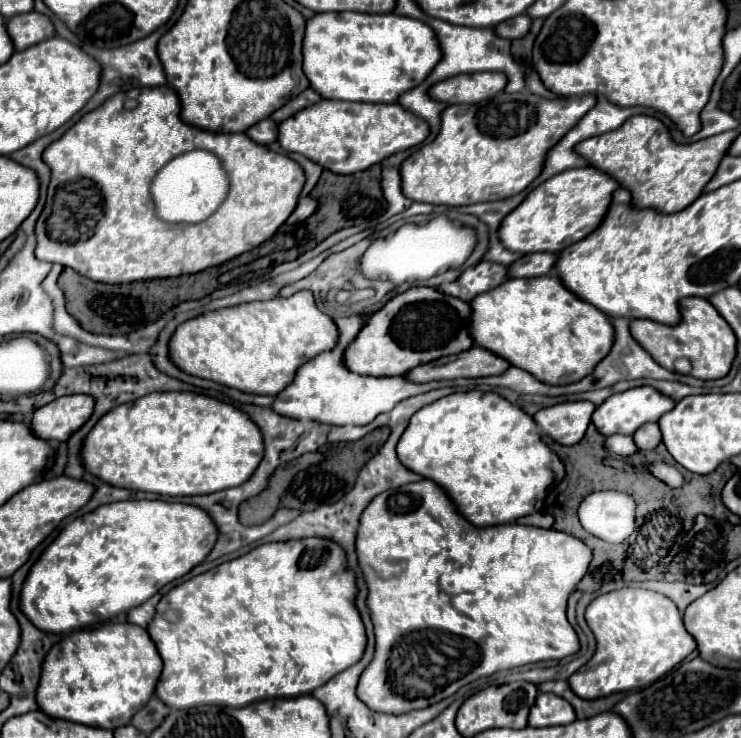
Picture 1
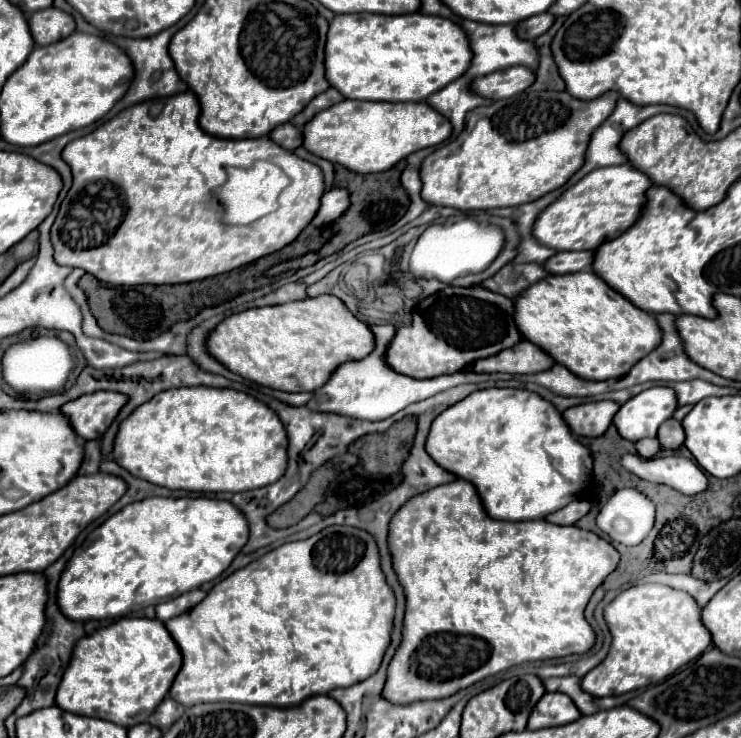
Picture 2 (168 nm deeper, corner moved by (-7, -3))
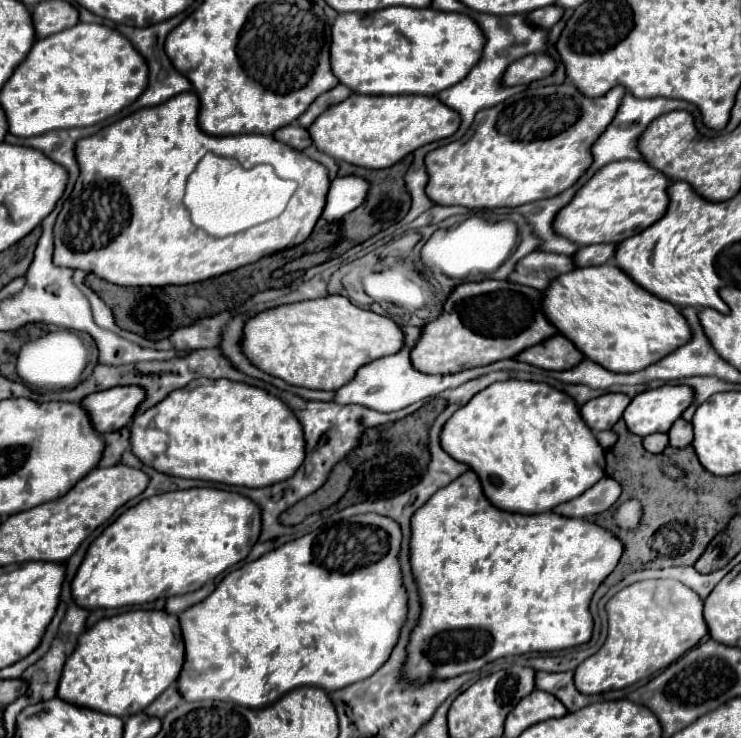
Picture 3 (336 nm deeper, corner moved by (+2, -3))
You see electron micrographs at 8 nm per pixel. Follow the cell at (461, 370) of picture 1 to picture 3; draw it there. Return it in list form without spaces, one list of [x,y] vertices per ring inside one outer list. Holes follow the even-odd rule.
[[[560,335],[548,337],[542,343],[532,345],[524,349],[522,353],[514,355],[512,359],[540,367],[540,369],[550,369],[550,371],[564,371],[582,361],[580,353],[572,349],[572,343]]]

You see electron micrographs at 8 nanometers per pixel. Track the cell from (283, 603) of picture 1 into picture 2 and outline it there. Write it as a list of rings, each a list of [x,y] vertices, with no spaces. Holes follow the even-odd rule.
[[[331,525],[325,527],[321,533],[305,539],[305,541],[295,541],[295,543],[285,543],[277,547],[275,551],[269,551],[261,559],[249,563],[247,567],[235,571],[221,583],[217,583],[209,595],[191,611],[169,619],[167,631],[171,637],[177,641],[181,653],[183,653],[183,667],[179,675],[173,681],[171,687],[171,697],[177,699],[181,705],[197,705],[197,703],[211,703],[211,701],[233,701],[233,703],[247,703],[247,705],[271,705],[271,707],[293,707],[303,703],[311,695],[321,695],[329,693],[339,687],[349,687],[365,677],[371,677],[381,661],[383,655],[391,643],[391,629],[393,629],[393,617],[395,617],[395,593],[387,585],[387,579],[381,571],[381,557],[379,557],[379,547],[375,543],[375,537],[365,533],[363,529],[349,527],[349,525]]]

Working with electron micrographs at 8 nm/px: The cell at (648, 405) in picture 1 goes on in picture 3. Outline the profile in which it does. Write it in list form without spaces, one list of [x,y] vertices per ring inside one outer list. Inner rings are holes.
[[[662,385],[638,393],[626,407],[622,419],[630,433],[666,433],[680,413],[692,403],[692,389],[686,385]]]

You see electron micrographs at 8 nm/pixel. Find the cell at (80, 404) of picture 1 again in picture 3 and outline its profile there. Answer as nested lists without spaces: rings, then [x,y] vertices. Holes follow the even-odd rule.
[[[136,385],[130,387],[112,387],[108,391],[98,391],[84,401],[80,401],[82,409],[88,413],[88,419],[96,433],[104,435],[116,429],[122,429],[134,417],[136,407],[144,399],[144,391]]]

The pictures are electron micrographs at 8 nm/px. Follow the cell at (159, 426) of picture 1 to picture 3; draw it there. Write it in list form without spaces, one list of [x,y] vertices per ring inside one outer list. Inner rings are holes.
[[[228,379],[192,381],[144,413],[136,413],[130,423],[130,449],[160,473],[236,487],[284,481],[304,459],[304,439],[292,411],[274,395]]]

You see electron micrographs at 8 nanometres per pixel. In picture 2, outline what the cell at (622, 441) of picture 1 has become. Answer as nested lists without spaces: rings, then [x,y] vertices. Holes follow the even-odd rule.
[[[641,439],[635,443],[635,447],[637,447],[641,457],[655,457],[661,451],[659,439]]]

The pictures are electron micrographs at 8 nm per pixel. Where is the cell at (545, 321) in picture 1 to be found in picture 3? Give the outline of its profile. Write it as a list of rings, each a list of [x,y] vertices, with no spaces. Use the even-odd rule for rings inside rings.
[[[612,263],[572,269],[550,281],[542,297],[544,317],[548,317],[546,321],[572,341],[586,359],[612,373],[640,371],[652,365],[658,357],[668,355],[668,351],[684,345],[690,337],[688,323],[676,305],[648,295],[648,291],[632,283]]]

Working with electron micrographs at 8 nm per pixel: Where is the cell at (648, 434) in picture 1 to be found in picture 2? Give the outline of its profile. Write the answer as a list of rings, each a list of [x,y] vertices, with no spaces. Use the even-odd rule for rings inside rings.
[[[667,419],[659,429],[659,443],[663,449],[679,449],[685,441],[685,429],[681,421]]]

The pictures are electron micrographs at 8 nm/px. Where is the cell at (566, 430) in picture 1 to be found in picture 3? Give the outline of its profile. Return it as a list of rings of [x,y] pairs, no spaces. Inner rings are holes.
[[[606,393],[596,399],[590,399],[580,407],[580,415],[584,423],[596,433],[612,429],[612,425],[622,417],[630,397],[620,393]]]

